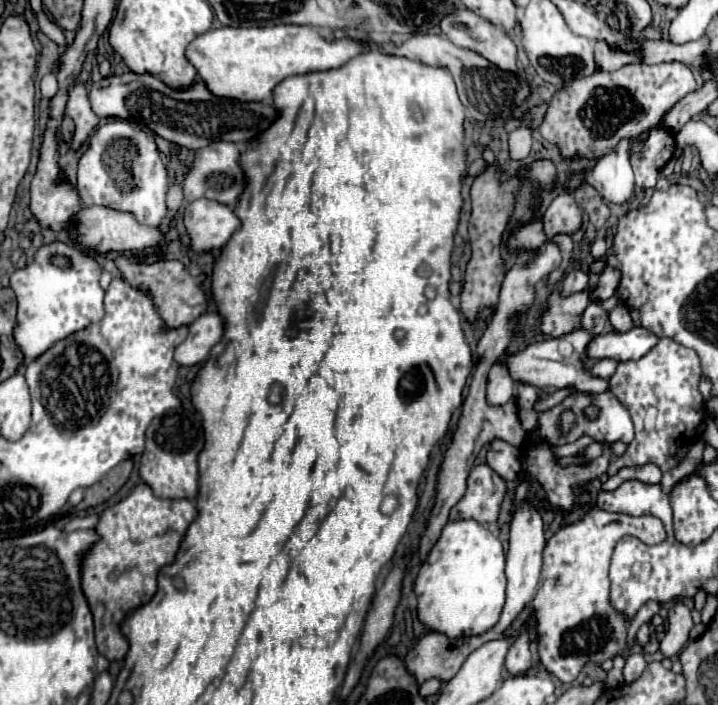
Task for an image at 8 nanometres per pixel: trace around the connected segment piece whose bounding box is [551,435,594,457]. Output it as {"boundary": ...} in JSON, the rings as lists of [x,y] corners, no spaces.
{"boundary":[[[584,435],[571,444],[551,446],[551,449],[554,450],[559,457],[574,456],[582,452],[593,441],[591,437]]]}

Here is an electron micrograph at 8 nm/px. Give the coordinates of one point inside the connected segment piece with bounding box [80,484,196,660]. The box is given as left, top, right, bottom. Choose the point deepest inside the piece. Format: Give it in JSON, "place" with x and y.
{"place":[138,535]}

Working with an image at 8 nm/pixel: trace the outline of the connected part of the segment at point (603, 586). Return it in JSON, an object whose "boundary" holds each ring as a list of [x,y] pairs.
{"boundary":[[[592,506],[574,524],[562,526],[544,546],[542,584],[534,598],[538,656],[548,672],[562,682],[574,682],[588,662],[602,664],[620,654],[626,646],[628,624],[622,614],[610,606],[608,568],[614,546],[624,536],[636,536],[648,542],[664,542],[666,530],[656,516],[612,514]]]}

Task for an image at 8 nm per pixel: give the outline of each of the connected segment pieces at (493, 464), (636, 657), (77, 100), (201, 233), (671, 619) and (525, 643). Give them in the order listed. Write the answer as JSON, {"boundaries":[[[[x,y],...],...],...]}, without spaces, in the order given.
{"boundaries":[[[[494,440],[488,448],[488,466],[504,480],[520,478],[520,452],[516,446]]],[[[634,650],[634,652],[626,658],[626,664],[624,664],[624,668],[622,668],[624,680],[626,680],[626,682],[636,680],[636,678],[642,674],[644,668],[646,668],[646,658],[644,658],[644,654],[642,654],[640,650]]],[[[74,82],[68,88],[68,104],[66,104],[66,112],[64,116],[72,118],[76,124],[76,132],[78,132],[78,142],[72,142],[72,150],[82,148],[82,144],[88,142],[90,134],[96,130],[98,126],[98,118],[90,108],[90,100],[88,100],[88,90],[86,84],[82,82]]],[[[200,198],[186,206],[184,226],[190,236],[190,248],[194,252],[210,252],[228,242],[240,228],[240,220],[230,206]]],[[[676,602],[668,612],[668,632],[660,642],[660,652],[668,658],[676,656],[688,642],[688,632],[694,626],[686,604]]],[[[532,616],[528,620],[528,626],[526,630],[522,630],[512,648],[508,650],[508,656],[506,656],[506,668],[510,674],[524,674],[528,668],[530,668],[530,640],[532,640]]]]}

